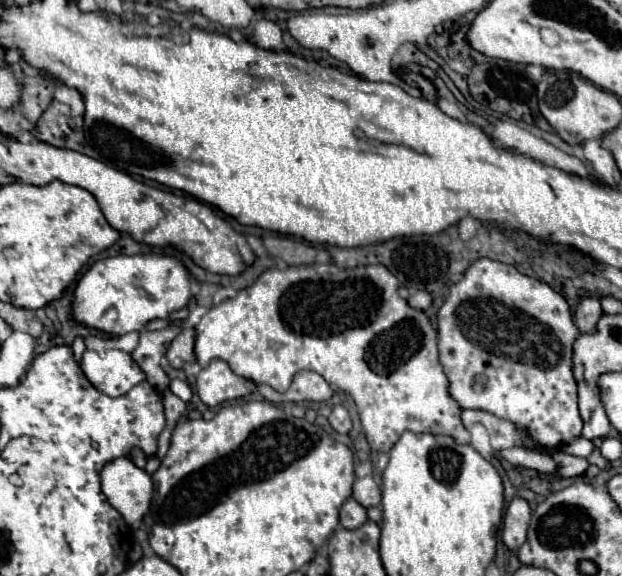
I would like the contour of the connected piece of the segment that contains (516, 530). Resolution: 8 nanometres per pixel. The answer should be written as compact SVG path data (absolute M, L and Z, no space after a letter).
M514 498L504 514L502 542L510 550L518 550L526 542L526 530L530 522L530 506L524 498Z

